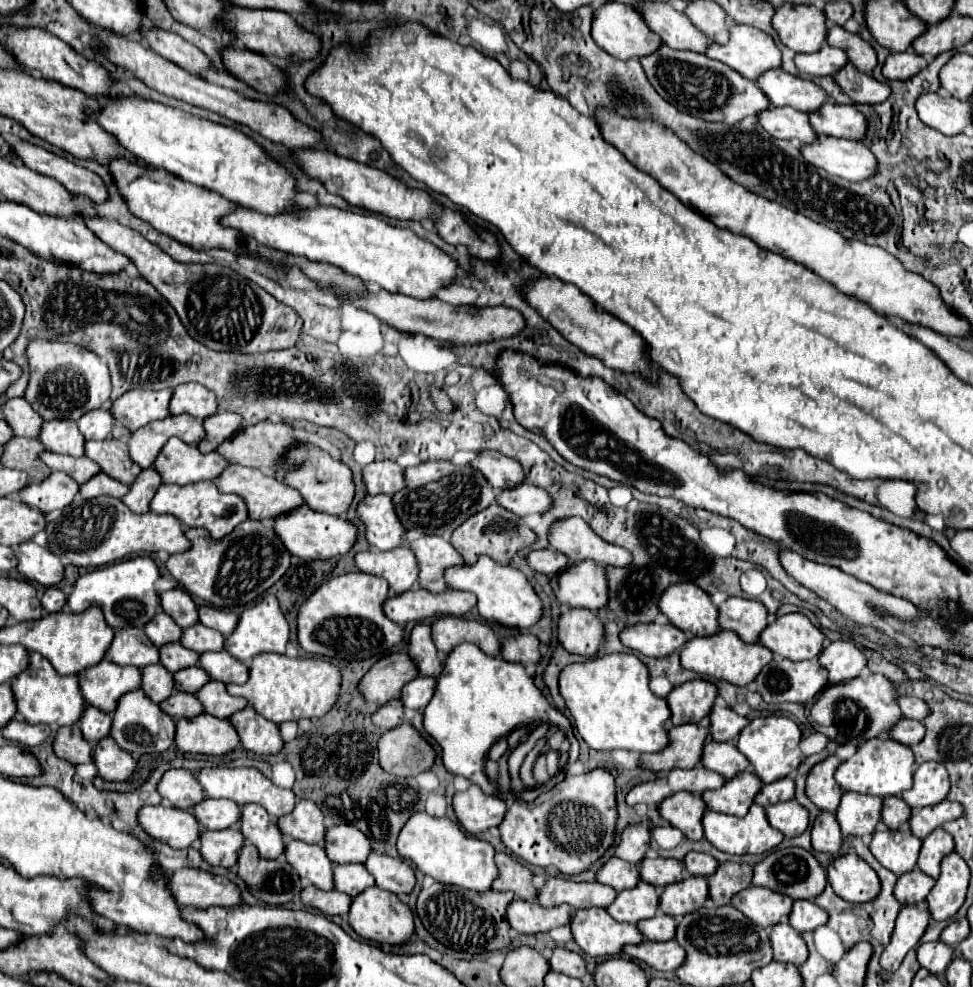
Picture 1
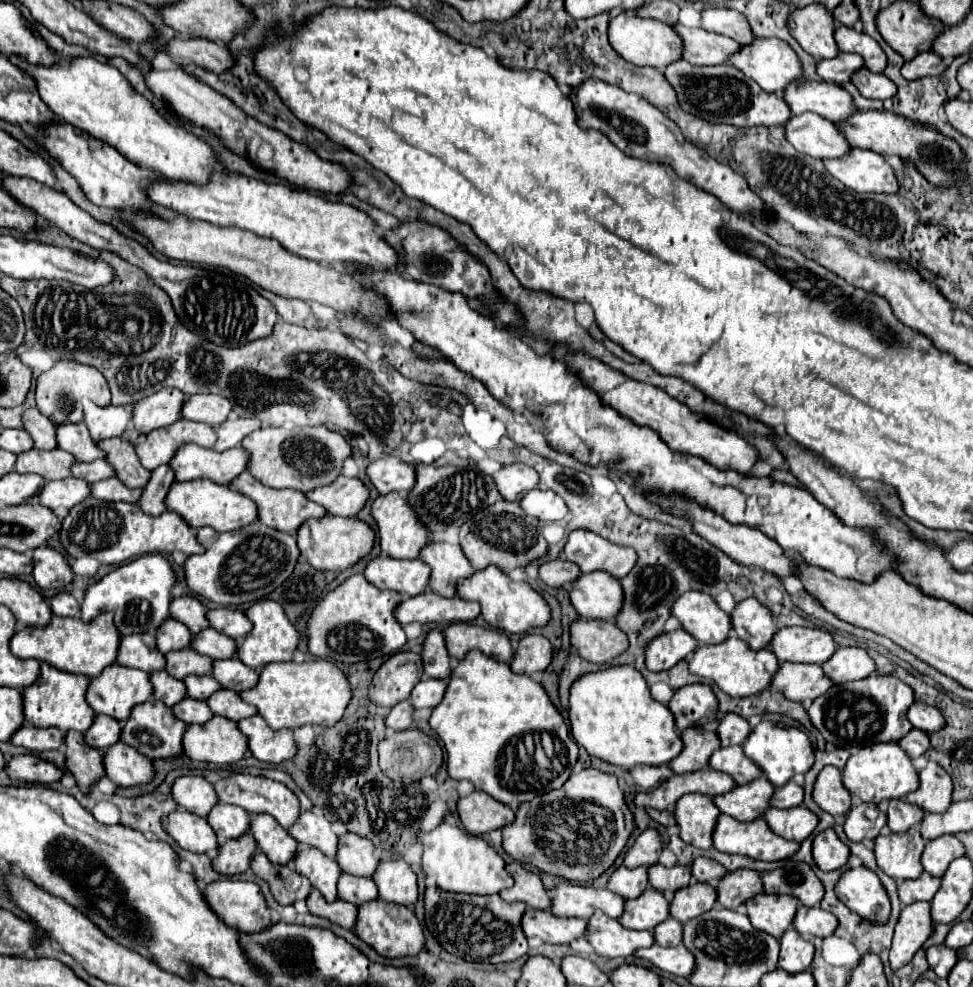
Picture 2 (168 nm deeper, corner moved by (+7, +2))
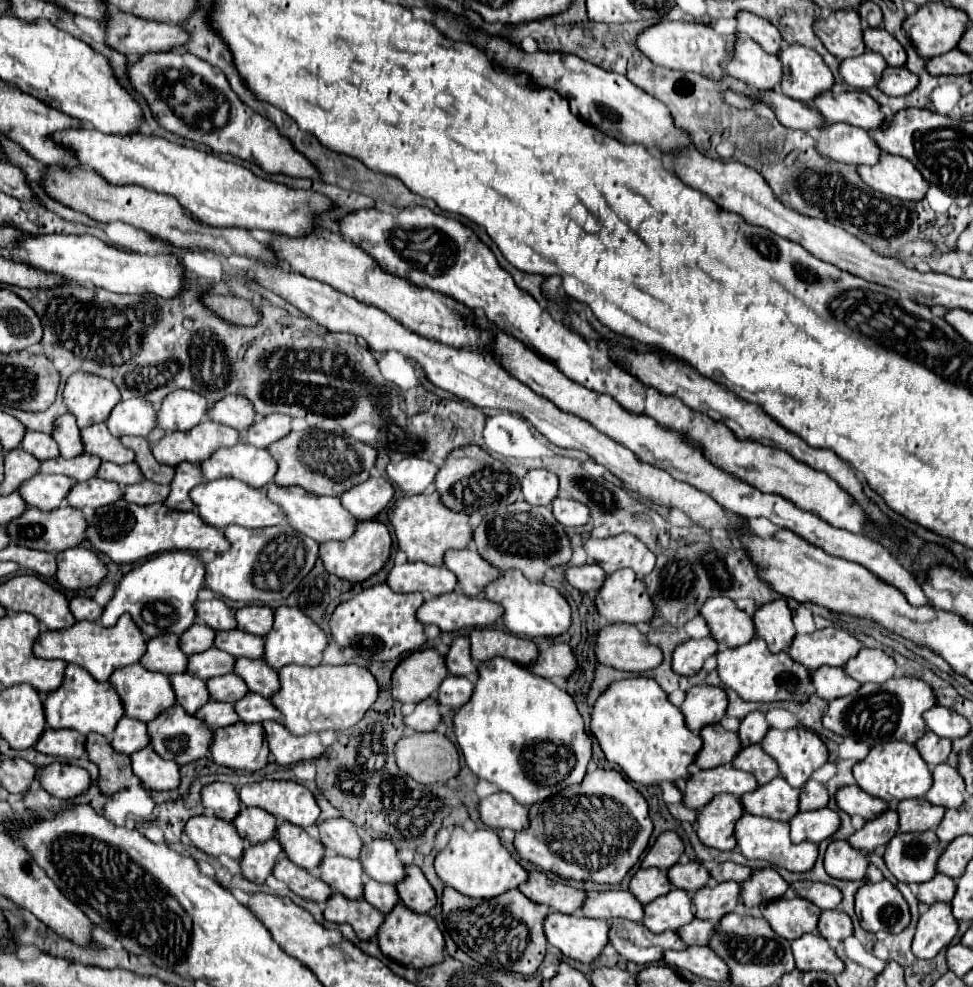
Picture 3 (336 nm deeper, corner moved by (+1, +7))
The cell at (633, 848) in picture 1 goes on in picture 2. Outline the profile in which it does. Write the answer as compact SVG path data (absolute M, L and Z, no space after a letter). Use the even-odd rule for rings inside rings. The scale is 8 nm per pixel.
M647 828L643 830L633 846L625 852L623 866L635 868L635 866L653 866L661 854L661 838L655 830Z

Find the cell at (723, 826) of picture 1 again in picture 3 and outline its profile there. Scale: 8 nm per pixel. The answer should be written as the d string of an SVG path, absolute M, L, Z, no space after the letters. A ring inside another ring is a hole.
M745 813L737 825L735 825L735 837L737 837L737 849L747 857L747 859L763 859L763 861L769 861L773 865L779 865L779 867L785 867L789 871L799 871L799 873L805 873L805 871L811 871L815 861L817 861L817 855L819 855L819 849L815 843L791 843L789 839L789 823L783 823L783 821L771 821L771 819L763 819L763 817L753 817L749 813Z

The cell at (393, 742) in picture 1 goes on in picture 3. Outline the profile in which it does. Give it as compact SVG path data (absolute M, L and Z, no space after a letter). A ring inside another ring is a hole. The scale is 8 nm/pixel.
M431 731L431 733L415 733L413 737L403 737L397 747L395 747L395 757L397 757L397 767L413 777L419 783L445 783L453 777L459 775L461 765L459 765L459 753L453 745L451 739L445 735Z

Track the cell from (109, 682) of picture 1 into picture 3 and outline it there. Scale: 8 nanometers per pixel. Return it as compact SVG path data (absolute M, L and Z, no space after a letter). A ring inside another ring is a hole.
M139 663L115 671L109 681L121 695L125 715L131 719L147 723L175 705L175 691L169 677L153 673Z

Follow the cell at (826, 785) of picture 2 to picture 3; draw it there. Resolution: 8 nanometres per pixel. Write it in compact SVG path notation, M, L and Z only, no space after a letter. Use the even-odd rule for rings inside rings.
M853 785L853 787L845 787L841 789L837 795L837 805L849 813L849 815L861 815L863 819L871 821L875 817L879 817L883 811L889 809L889 805L881 799L875 799L871 795L867 795L861 787Z

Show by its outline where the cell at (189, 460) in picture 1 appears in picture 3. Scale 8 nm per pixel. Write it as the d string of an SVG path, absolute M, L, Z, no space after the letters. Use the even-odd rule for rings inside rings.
M237 443L235 447L215 451L215 455L201 463L201 471L207 481L223 477L239 479L255 489L261 489L273 481L277 463L267 449Z

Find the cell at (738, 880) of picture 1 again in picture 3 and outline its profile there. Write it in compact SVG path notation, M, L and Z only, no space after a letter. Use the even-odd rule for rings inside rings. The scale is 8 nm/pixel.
M761 869L741 885L741 901L747 907L759 907L763 901L775 901L783 897L787 889L789 883L775 869Z

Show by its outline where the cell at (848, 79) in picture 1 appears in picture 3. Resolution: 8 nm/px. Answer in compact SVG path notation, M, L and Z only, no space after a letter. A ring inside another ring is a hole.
M887 67L879 83L879 89L889 97L903 97L909 95L917 85L919 77L907 71L907 67Z

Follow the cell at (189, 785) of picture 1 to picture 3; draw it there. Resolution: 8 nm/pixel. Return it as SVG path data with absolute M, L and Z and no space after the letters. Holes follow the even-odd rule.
M211 783L203 789L205 815L219 817L223 821L233 821L241 811L237 791L227 783Z

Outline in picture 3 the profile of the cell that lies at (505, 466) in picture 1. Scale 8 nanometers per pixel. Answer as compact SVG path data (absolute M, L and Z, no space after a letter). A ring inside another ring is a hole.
M545 469L529 471L521 483L525 501L531 505L551 505L551 501L557 497L557 489L559 489L557 475Z

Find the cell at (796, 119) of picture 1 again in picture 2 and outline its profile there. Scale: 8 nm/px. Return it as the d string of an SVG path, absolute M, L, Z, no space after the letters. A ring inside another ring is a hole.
M801 114L801 116L791 116L789 124L785 124L785 140L797 148L801 154L809 154L813 158L839 158L849 152L849 144L845 136L837 130L837 126L817 114Z

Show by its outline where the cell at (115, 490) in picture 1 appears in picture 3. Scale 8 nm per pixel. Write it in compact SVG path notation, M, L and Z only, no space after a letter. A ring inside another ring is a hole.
M141 481L135 485L123 487L123 499L129 503L137 505L153 505L153 503L163 503L169 495L169 485L159 485L151 481Z

